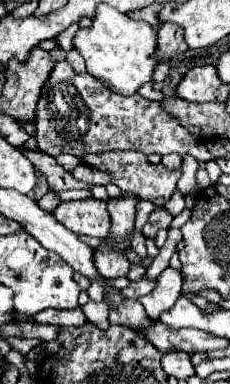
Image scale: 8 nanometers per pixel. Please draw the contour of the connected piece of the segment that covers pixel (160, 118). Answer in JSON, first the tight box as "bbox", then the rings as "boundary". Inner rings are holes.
{"bbox":[36,61,214,161],"boundary":[[[56,61],[46,85],[42,87],[40,99],[38,99],[38,109],[36,109],[36,139],[38,147],[42,153],[48,153],[52,157],[58,157],[60,153],[70,153],[76,157],[84,157],[86,153],[102,153],[102,151],[112,151],[112,149],[136,149],[142,151],[144,155],[158,153],[158,155],[168,155],[168,153],[178,153],[180,157],[192,155],[198,161],[214,161],[212,153],[206,149],[202,141],[198,141],[194,135],[190,135],[178,121],[166,113],[158,101],[144,99],[140,95],[128,95],[122,97],[118,93],[110,93],[98,79],[94,79],[88,73],[76,75],[72,67],[66,61]],[[74,85],[74,95],[70,95],[68,87]]]}

